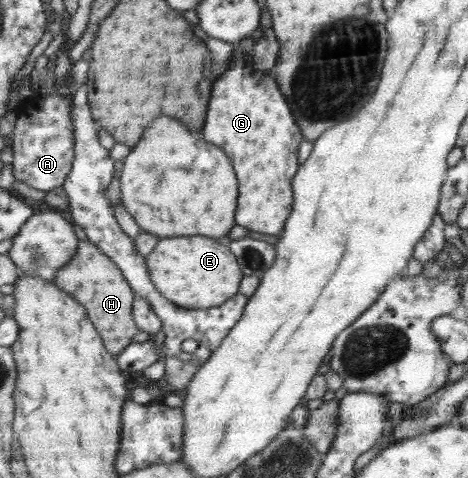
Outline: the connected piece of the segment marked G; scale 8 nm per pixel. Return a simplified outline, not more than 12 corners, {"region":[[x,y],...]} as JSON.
{"region":[[236,48],[202,134],[230,152],[236,224],[280,236],[301,127]]}

